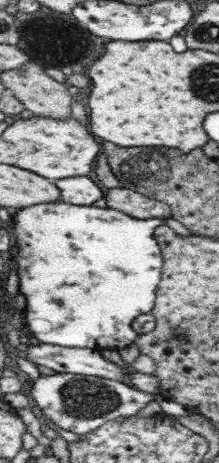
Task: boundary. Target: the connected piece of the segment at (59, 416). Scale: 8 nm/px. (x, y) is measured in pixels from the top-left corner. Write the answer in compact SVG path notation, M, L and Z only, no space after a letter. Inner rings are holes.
M55 373L48 377L39 377L28 384L27 391L36 409L40 409L53 424L78 435L91 434L117 417L135 416L147 403L155 400L153 393L135 389L131 383L73 373Z

